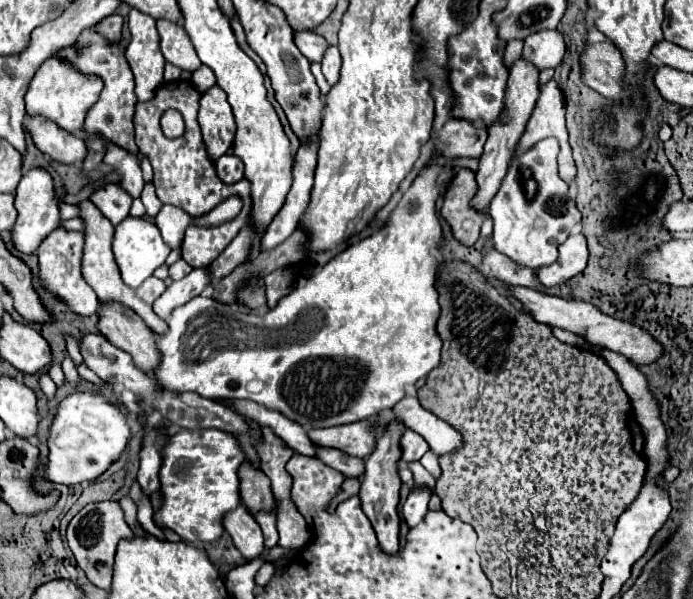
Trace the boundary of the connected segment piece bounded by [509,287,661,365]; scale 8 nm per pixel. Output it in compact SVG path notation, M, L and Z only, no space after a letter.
M509 287L509 289L525 307L529 307L531 315L537 321L553 325L553 327L559 327L559 329L565 329L565 331L571 331L575 335L581 335L589 343L595 343L595 345L599 343L601 347L607 347L607 349L611 349L615 353L621 353L627 359L631 359L633 363L637 363L637 365L653 363L661 355L661 345L657 345L657 341L645 329L635 327L631 323L625 323L625 321L619 321L619 319L613 319L613 317L601 313L591 303L575 301L575 299L563 299L563 297L553 297L553 295L545 295L545 293L539 293L535 289L525 289L525 287Z

